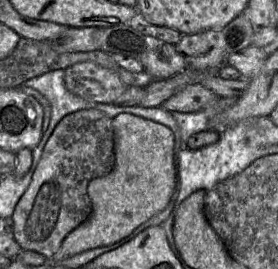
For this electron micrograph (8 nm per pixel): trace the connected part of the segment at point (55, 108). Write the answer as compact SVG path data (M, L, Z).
M54 70L24 82L20 87L32 88L49 101L51 118L43 132L40 145L46 145L57 124L66 115L84 109L99 110L99 104L87 101L69 92L65 87L64 70Z

